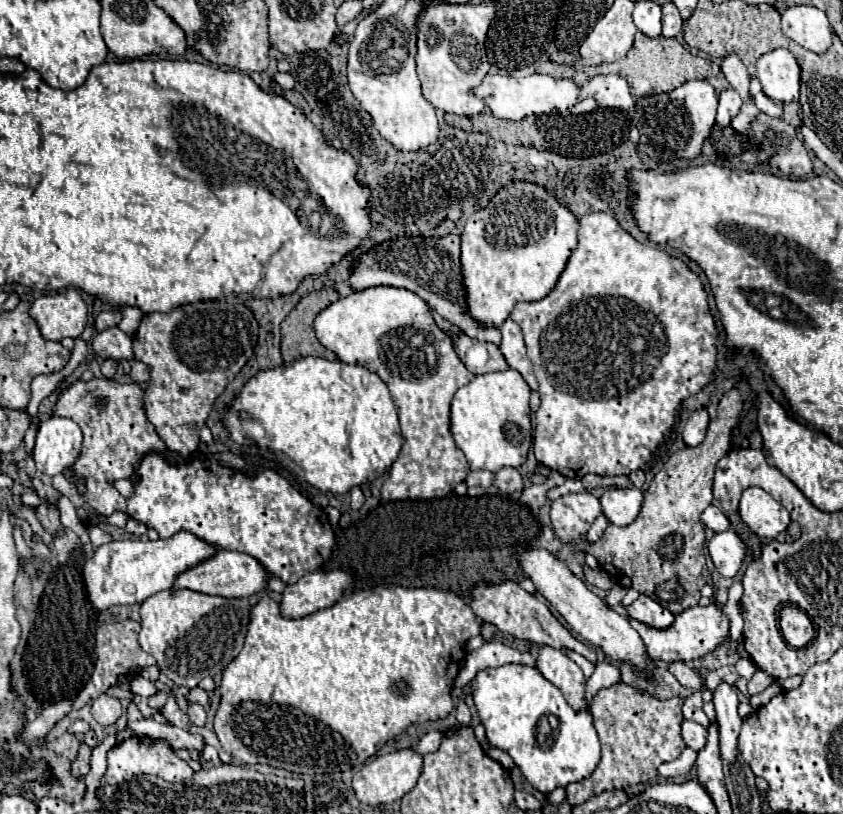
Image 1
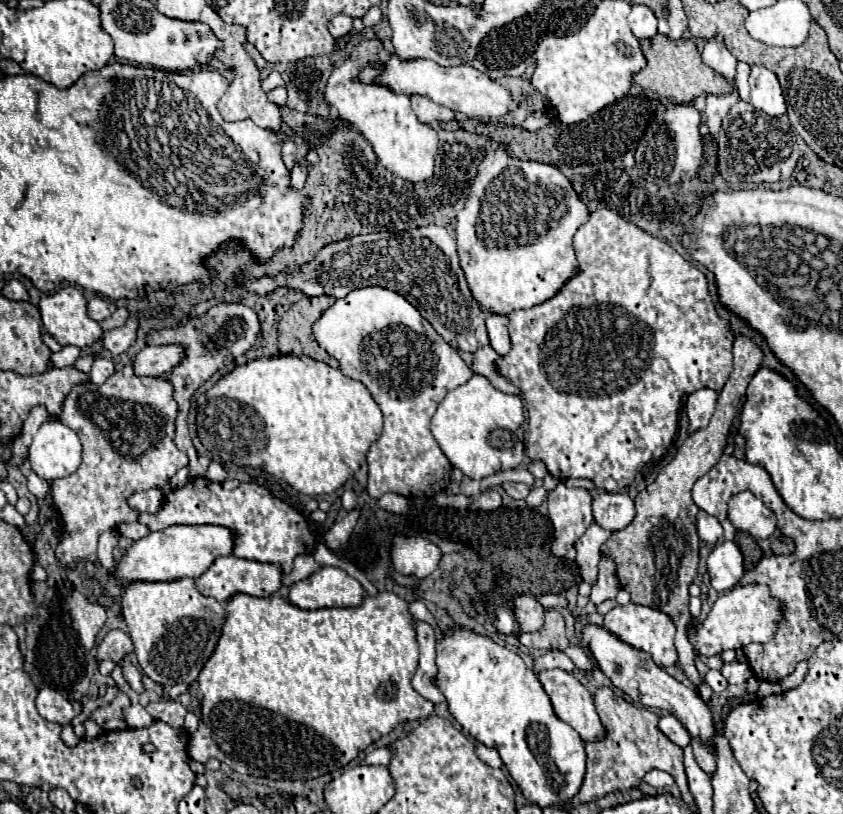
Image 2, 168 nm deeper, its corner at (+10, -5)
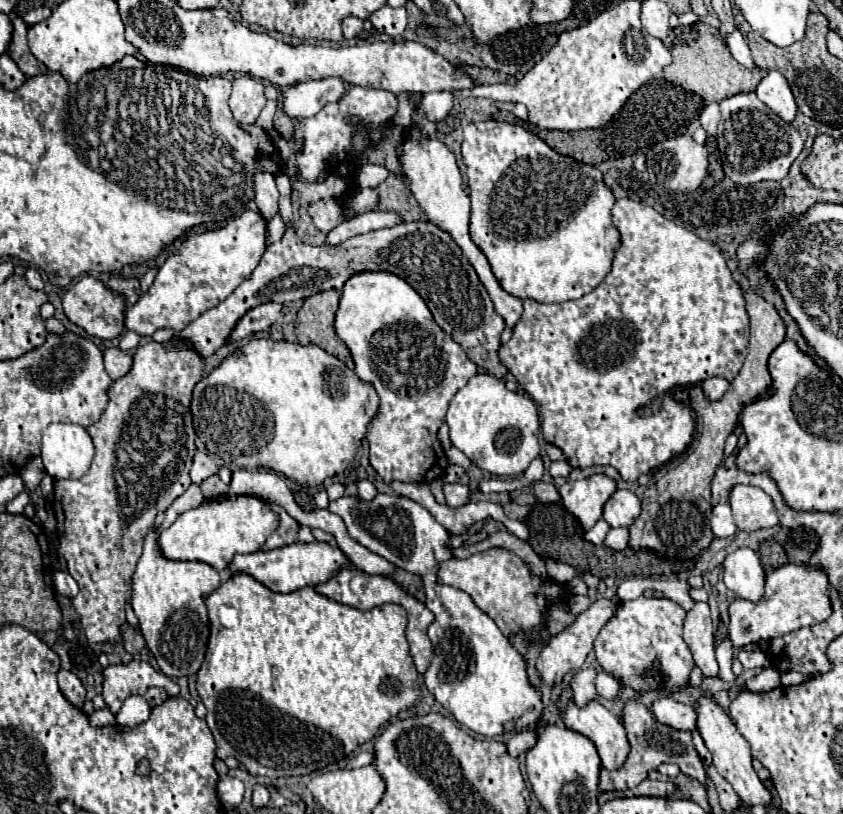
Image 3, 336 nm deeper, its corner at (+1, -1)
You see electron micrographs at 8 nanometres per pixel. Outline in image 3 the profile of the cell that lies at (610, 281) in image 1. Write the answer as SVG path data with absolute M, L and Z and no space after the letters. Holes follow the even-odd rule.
M619 199L613 207L613 223L621 233L623 247L615 251L613 267L611 267L611 273L605 277L605 281L597 289L593 289L589 295L583 295L581 299L575 299L575 301L537 303L533 299L525 299L523 315L519 323L515 325L513 337L505 345L501 345L499 357L507 365L511 375L517 379L517 383L523 387L523 391L535 401L545 441L551 445L557 445L565 453L571 467L583 469L591 465L611 465L621 473L625 481L635 483L639 475L649 473L655 467L667 463L669 459L681 455L693 439L693 431L695 431L693 411L689 405L681 401L679 391L693 385L701 385L705 379L713 375L721 375L727 381L733 381L737 377L747 353L747 343L749 343L749 315L745 311L745 297L743 297L741 285L733 279L727 267L727 259L721 253L717 243L697 237L693 231L669 221L667 217L657 213L653 207L641 205L641 201Z

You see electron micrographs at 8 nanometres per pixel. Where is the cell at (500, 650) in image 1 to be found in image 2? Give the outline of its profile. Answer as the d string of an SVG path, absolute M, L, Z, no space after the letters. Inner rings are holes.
M548 651L548 653L540 655L540 657L536 657L534 661L536 661L536 663L534 663L536 671L554 669L554 667L560 667L560 669L566 669L566 671L574 671L574 669L576 669L574 663L572 663L564 653L560 653L560 651Z

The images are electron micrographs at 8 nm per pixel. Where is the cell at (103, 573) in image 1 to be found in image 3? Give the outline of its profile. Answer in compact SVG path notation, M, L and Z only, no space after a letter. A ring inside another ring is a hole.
M223 495L221 501L205 501L203 505L185 511L179 519L159 535L159 547L165 557L175 561L203 561L219 573L229 569L237 553L255 553L265 543L265 537L277 529L277 513L269 509L269 501L255 495Z

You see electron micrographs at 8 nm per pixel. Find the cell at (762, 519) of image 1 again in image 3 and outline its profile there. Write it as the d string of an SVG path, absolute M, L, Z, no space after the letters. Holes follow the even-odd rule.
M735 485L729 493L729 505L739 531L757 531L779 525L773 499L759 487Z

